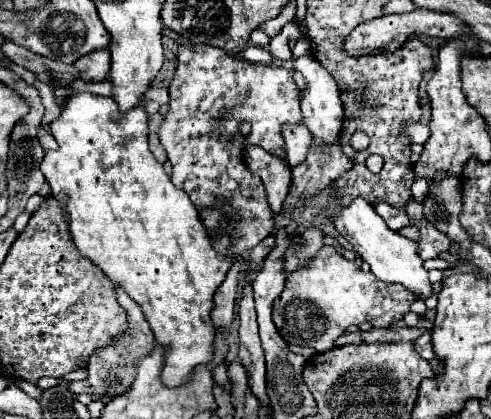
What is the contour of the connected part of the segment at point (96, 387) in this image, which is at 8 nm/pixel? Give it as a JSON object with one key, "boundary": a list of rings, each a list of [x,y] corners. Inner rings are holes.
{"boundary":[[[114,284],[114,290],[116,290],[118,304],[128,314],[128,330],[126,330],[126,334],[122,334],[120,338],[116,338],[108,346],[94,352],[94,356],[90,356],[88,378],[82,380],[82,382],[72,382],[70,384],[70,392],[74,392],[74,394],[84,394],[86,392],[86,394],[94,394],[94,396],[102,394],[102,396],[110,396],[110,398],[112,398],[112,394],[122,394],[122,390],[126,390],[126,386],[130,386],[130,382],[134,378],[134,360],[148,354],[154,346],[154,334],[152,334],[152,330],[150,330],[150,326],[144,318],[142,308],[126,294],[126,290],[120,284]]]}

